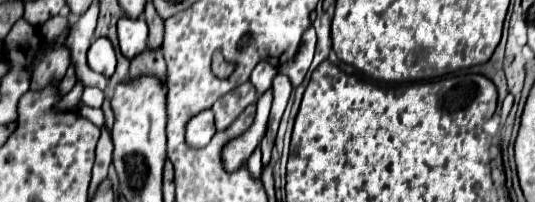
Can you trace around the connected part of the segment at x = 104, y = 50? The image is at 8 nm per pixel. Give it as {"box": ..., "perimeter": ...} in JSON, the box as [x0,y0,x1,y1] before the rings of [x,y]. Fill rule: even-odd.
{"box":[87,37,115,77],"perimeter":[[[101,37],[101,39],[95,39],[89,53],[87,53],[87,61],[89,61],[89,67],[105,77],[111,77],[115,73],[115,51],[111,47],[111,41]]]}

